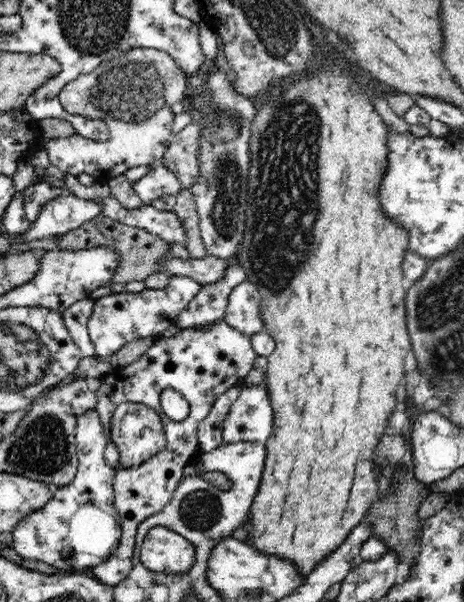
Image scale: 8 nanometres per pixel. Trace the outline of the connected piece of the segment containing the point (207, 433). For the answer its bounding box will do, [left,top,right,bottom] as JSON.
[197,384,243,452]

